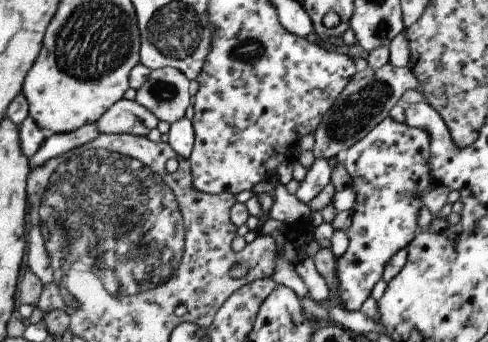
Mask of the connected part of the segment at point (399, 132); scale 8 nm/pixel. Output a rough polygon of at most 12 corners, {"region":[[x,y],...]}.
{"region":[[389,116],[342,155],[357,194],[337,296],[355,311],[420,231],[429,133]]}

